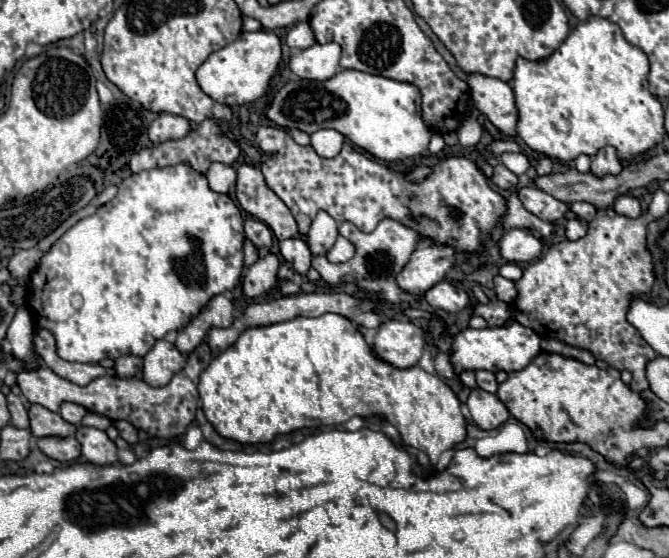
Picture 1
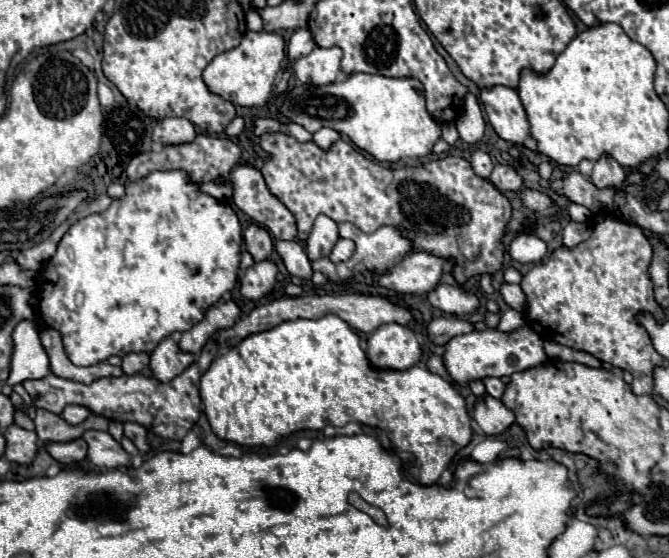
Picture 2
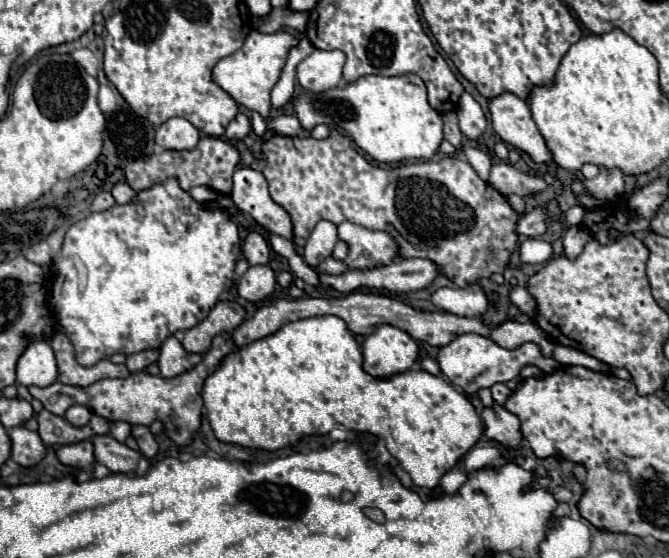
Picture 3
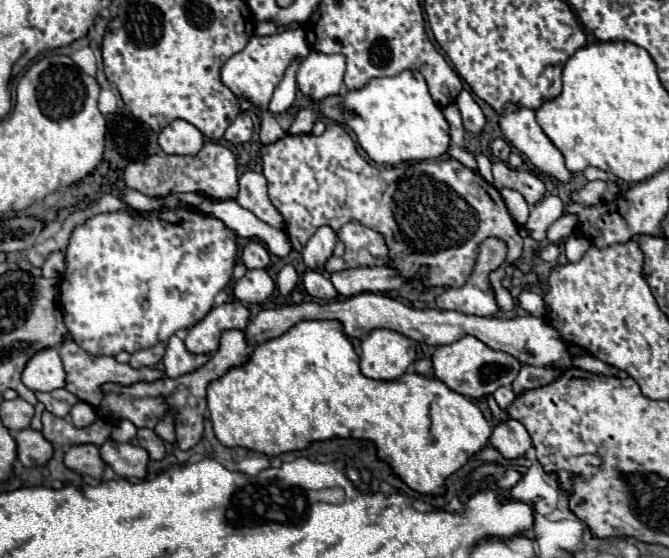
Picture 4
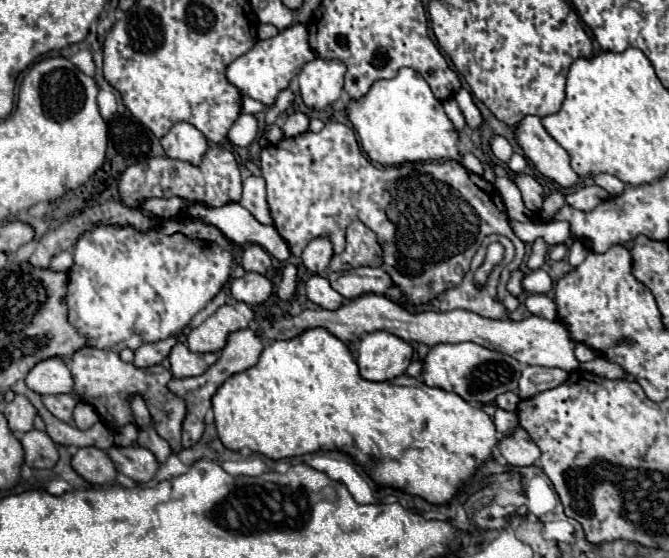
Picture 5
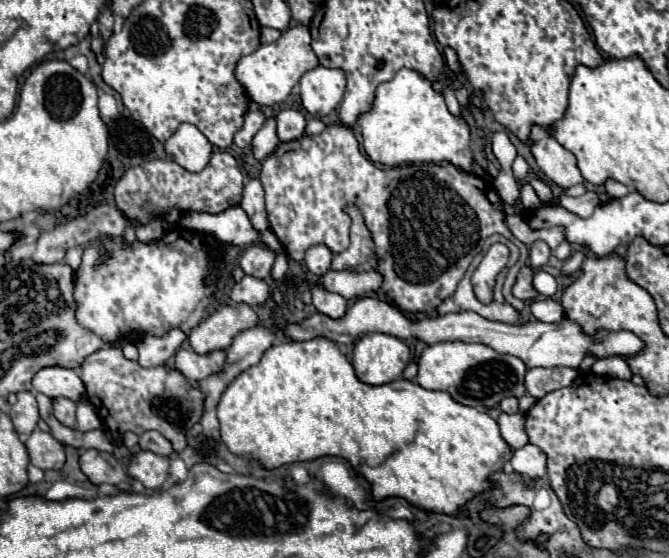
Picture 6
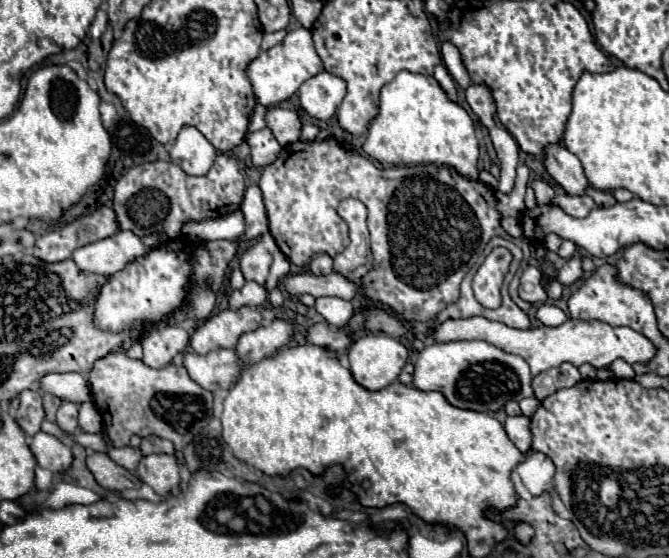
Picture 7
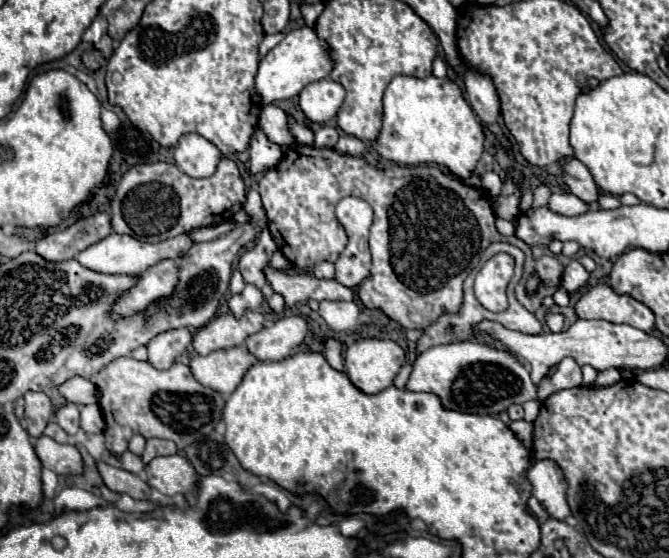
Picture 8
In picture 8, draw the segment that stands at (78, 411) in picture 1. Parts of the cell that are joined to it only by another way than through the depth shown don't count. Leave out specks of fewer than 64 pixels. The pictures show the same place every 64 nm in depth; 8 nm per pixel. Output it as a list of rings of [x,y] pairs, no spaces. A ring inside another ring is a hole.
[[[88,404],[80,408],[80,426],[86,434],[100,434],[104,430],[104,420],[98,404]]]

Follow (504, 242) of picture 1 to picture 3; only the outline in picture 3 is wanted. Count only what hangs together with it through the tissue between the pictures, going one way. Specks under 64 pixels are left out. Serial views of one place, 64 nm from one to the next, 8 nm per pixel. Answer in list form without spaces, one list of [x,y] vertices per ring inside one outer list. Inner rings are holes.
[[[528,238],[518,244],[518,256],[526,264],[544,264],[552,258],[552,250],[544,250],[542,238]]]

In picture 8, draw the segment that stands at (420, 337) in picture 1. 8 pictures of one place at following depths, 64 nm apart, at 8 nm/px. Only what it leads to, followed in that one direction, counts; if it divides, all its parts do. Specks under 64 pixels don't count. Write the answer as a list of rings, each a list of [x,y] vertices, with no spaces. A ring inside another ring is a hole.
[[[362,338],[346,350],[344,360],[352,384],[366,394],[378,394],[392,386],[406,352],[392,340]]]

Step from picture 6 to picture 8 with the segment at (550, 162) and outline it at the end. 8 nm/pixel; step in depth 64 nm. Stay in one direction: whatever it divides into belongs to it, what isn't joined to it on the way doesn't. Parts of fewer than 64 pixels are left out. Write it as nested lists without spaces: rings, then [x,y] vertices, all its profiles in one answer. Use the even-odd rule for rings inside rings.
[[[576,158],[566,160],[562,164],[562,178],[574,196],[578,196],[580,200],[584,200],[588,204],[598,204],[600,190],[596,186],[592,174],[580,160],[576,160]]]

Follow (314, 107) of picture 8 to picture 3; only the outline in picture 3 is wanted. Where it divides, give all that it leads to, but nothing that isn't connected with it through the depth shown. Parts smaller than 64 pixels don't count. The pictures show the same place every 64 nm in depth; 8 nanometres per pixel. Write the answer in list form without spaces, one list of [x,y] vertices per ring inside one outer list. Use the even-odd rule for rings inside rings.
[[[314,50],[308,58],[304,58],[296,68],[296,78],[300,86],[308,92],[322,92],[328,88],[336,88],[342,80],[346,56],[340,50]]]

